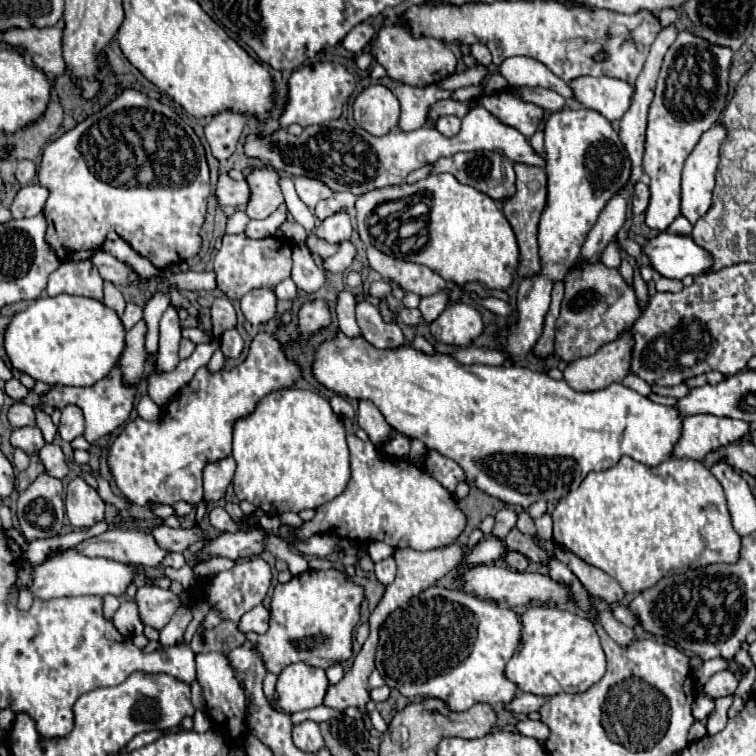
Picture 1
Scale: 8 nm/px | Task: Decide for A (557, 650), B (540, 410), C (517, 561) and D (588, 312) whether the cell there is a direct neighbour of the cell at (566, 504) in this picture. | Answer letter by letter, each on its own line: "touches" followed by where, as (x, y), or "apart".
A: apart
B: touches (610, 468)
C: apart
D: apart

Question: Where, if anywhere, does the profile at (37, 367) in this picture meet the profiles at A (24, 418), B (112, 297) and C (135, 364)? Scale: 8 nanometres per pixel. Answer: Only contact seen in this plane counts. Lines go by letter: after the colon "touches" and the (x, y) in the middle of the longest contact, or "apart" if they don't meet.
A: apart
B: touches (111, 308)
C: touches (124, 347)

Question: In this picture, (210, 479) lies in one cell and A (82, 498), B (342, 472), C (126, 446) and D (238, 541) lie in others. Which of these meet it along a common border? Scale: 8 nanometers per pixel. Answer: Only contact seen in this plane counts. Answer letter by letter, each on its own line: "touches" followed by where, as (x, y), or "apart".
A: apart
B: touches (235, 468)
C: touches (203, 471)
D: apart

